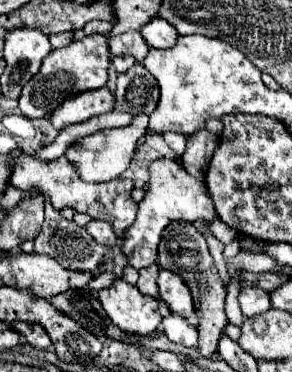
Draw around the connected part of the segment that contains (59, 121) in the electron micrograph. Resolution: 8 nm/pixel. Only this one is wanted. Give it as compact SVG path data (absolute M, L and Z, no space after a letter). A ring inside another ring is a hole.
M108 88L88 90L88 94L78 94L76 98L70 98L68 102L64 102L64 106L56 108L56 112L52 112L50 122L54 128L60 130L68 124L86 122L92 116L106 114L112 108L114 108L114 96L110 94Z

